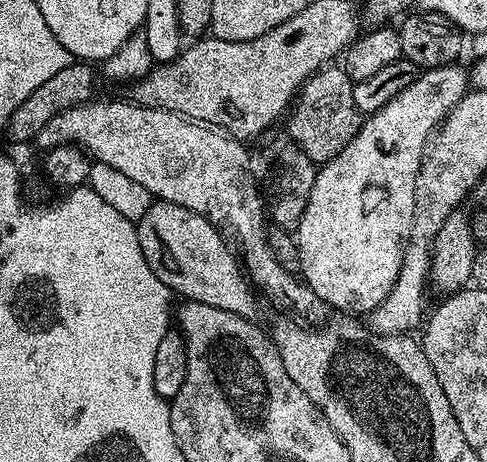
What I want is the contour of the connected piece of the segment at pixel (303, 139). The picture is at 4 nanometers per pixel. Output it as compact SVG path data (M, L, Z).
M325 65L315 71L300 88L290 110L287 112L288 135L300 151L317 165L328 163L358 133L362 113L354 105L353 81L344 72L343 66Z

